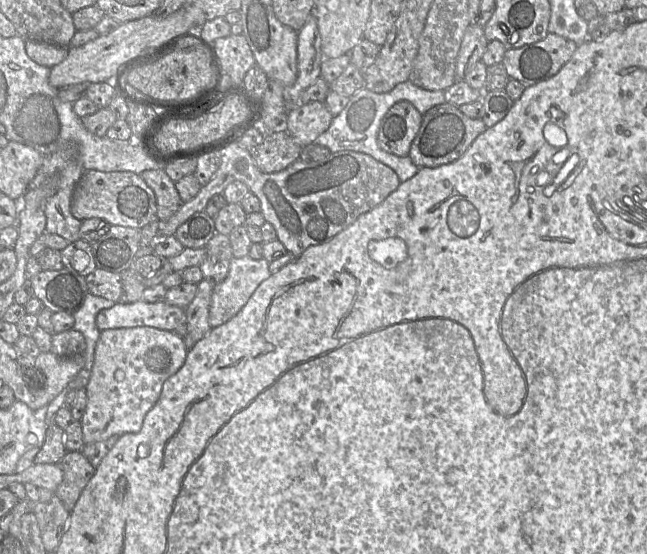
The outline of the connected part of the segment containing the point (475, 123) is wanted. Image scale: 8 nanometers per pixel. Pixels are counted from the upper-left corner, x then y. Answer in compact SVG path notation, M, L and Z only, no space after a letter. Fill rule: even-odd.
M450 103L436 105L423 115L408 156L419 168L435 168L451 163L460 158L486 128L481 118L470 118Z

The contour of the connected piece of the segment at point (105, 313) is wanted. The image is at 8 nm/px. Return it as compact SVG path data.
M143 299L133 303L117 302L113 307L101 310L96 317L100 331L140 326L174 331L183 321L187 321L185 309L166 301L149 303Z

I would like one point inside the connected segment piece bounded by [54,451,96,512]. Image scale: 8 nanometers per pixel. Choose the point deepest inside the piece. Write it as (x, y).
(77, 471)

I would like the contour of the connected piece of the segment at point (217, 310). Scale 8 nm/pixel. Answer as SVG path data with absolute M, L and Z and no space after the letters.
M232 257L226 278L213 289L209 313L212 328L224 324L245 306L257 287L270 277L269 264L265 258Z

